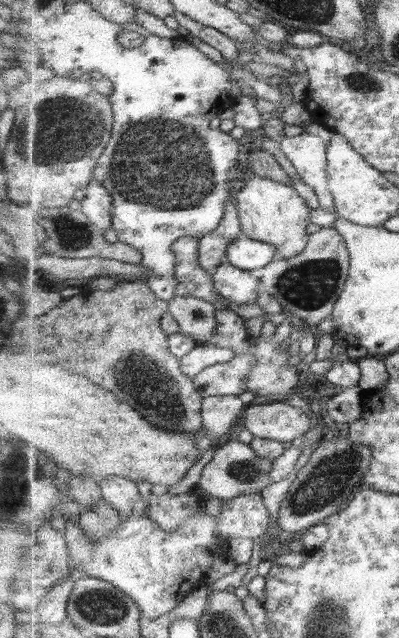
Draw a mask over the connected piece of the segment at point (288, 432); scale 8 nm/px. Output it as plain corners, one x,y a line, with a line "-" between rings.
284,401
248,405
240,421
253,437
282,443
291,443
312,429
312,418

